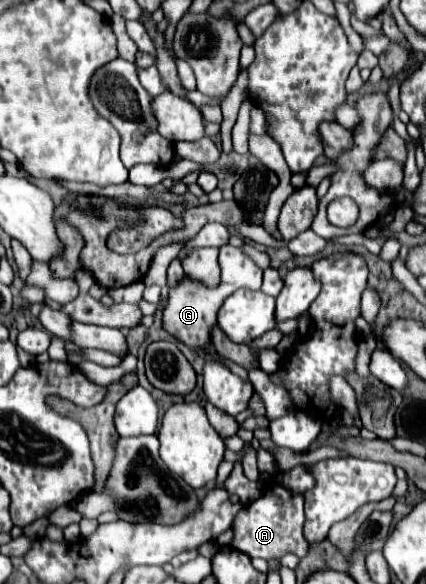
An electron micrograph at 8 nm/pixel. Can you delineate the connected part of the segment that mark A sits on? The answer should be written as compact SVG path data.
M271 484L261 498L241 508L241 514L233 520L231 546L245 552L251 558L281 558L285 552L293 552L299 558L307 554L309 544L303 538L303 496L287 490L281 484Z

